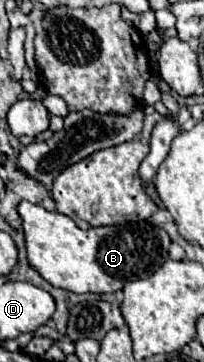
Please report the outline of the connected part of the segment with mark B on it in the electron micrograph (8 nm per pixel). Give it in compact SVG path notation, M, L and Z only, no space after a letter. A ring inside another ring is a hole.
M22 201L18 205L22 217L28 261L54 287L72 293L116 293L126 281L154 275L170 257L170 237L162 227L148 221L126 223L114 227L80 229L62 213L46 211L42 205Z

